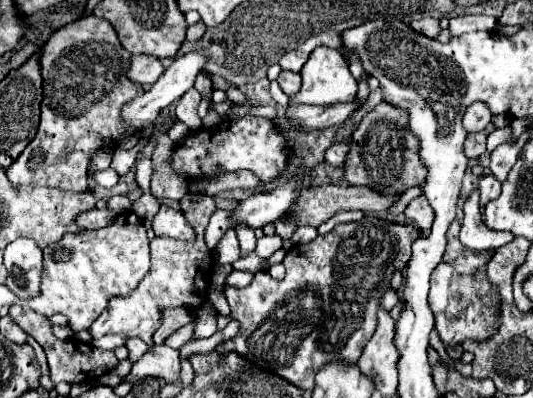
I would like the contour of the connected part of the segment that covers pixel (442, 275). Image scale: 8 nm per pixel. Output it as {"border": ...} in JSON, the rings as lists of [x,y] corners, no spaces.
{"border":[[[455,220],[447,232],[447,250],[443,254],[443,262],[435,268],[431,276],[429,290],[429,308],[435,316],[435,330],[445,346],[457,346],[465,340],[489,340],[499,330],[499,290],[487,278],[487,262],[493,258],[493,250],[469,250],[459,240],[459,222]]]}

